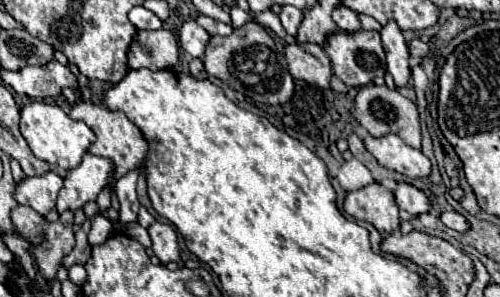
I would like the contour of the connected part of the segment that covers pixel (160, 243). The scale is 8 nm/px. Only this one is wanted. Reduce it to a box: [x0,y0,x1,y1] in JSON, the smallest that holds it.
[149,222,179,262]

